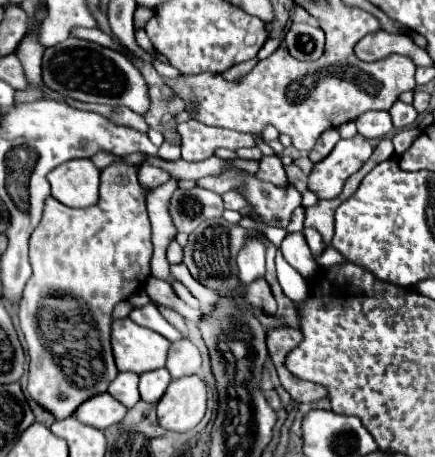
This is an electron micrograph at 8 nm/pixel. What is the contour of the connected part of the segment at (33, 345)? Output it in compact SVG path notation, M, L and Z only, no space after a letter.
M114 161L100 173L100 199L96 205L70 209L60 205L54 197L48 197L42 221L30 237L32 277L26 283L18 313L30 355L28 393L56 419L70 417L80 403L92 395L104 393L118 375L110 349L112 309L142 289L150 277L152 231L146 211L146 195L148 189L138 181L138 165Z

